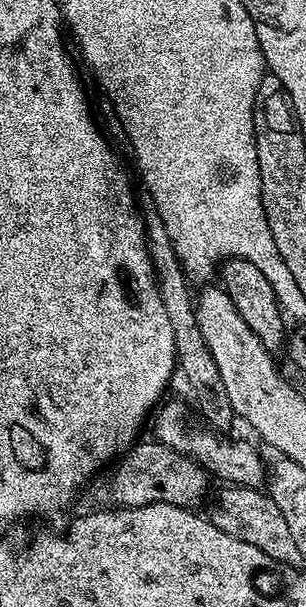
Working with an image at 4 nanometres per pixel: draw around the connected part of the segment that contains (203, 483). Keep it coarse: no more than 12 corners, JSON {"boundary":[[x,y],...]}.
{"boundary":[[142,441],[124,450],[109,481],[104,507],[155,501],[196,507],[210,474],[194,459]]}

